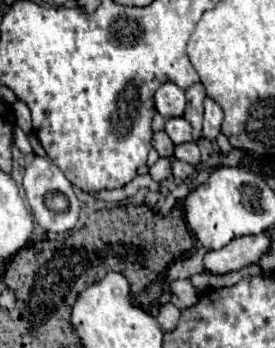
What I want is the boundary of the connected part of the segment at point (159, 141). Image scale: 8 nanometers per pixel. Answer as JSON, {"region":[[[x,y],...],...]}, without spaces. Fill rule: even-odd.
{"region":[[[155,132],[153,134],[153,148],[159,152],[161,158],[167,158],[173,154],[175,144],[169,140],[169,136],[165,132]]]}

